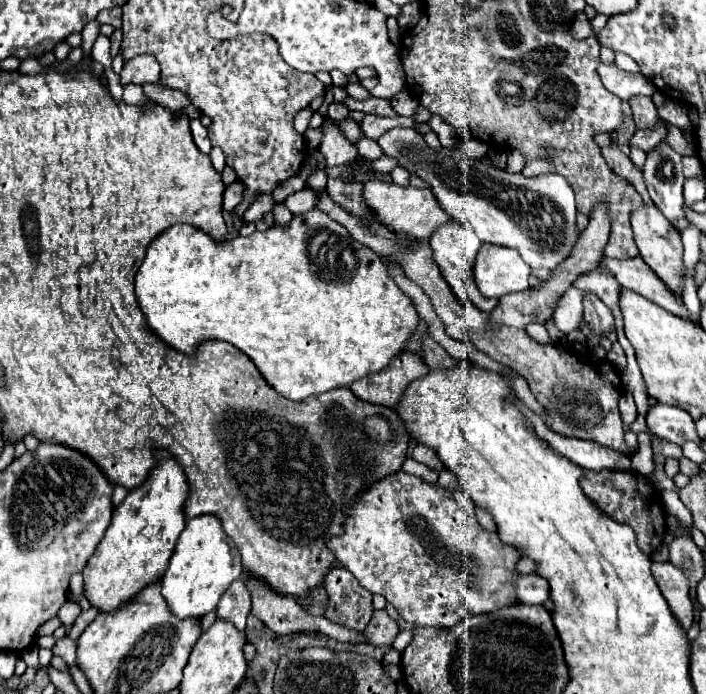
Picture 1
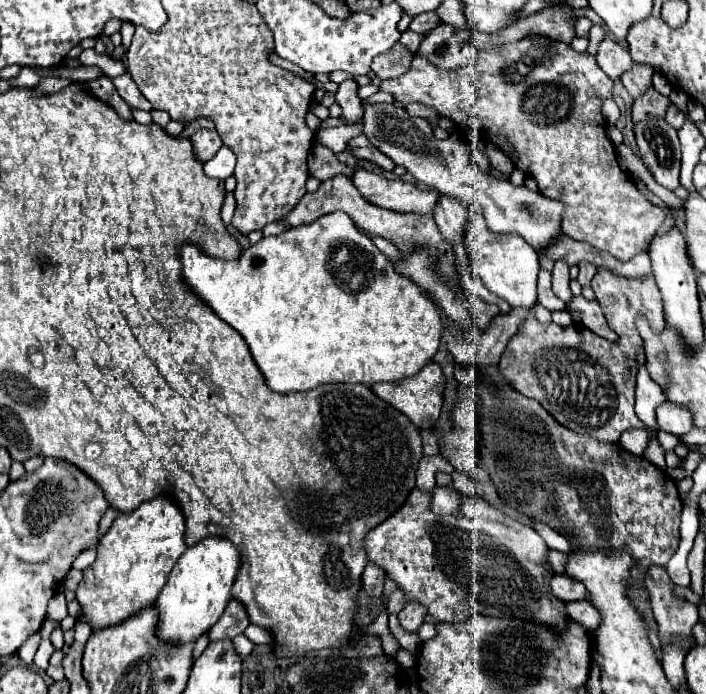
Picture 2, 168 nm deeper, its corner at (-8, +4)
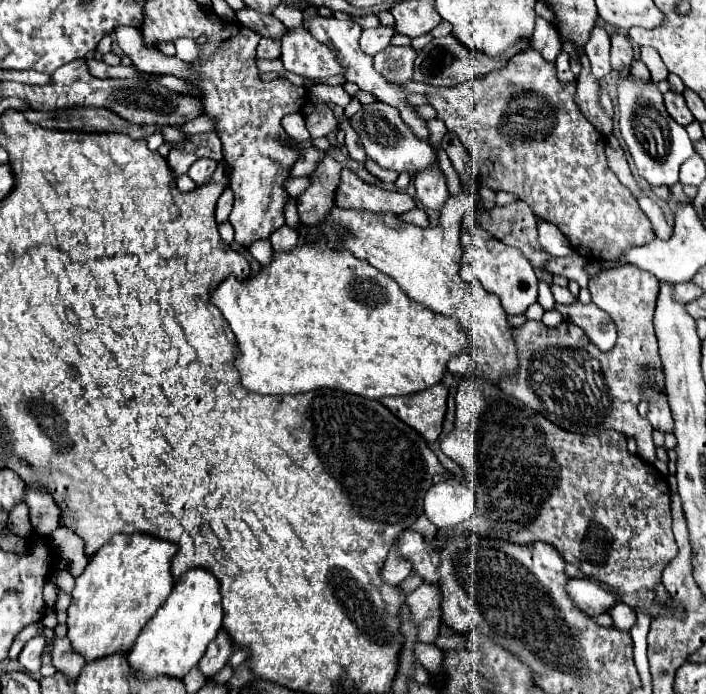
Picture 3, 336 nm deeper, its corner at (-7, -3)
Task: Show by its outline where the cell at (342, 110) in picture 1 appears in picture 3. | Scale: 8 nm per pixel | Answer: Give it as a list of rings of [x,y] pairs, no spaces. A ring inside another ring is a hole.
[[[315,105],[315,111],[307,117],[307,129],[315,139],[315,137],[327,137],[329,133],[337,131],[339,125],[333,111],[327,105]]]

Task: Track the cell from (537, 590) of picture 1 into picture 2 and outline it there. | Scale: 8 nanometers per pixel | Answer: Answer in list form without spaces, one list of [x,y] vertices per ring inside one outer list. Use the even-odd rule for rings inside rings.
[[[556,574],[552,578],[552,590],[564,602],[588,600],[588,590],[584,588],[584,584],[580,580],[568,576],[568,574]]]

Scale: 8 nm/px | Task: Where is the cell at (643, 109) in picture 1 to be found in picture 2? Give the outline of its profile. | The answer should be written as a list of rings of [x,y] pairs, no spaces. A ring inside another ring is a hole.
[[[634,64],[630,70],[626,70],[620,76],[620,80],[626,86],[626,90],[630,92],[630,96],[636,98],[652,84],[652,74],[654,74],[652,66],[648,66],[648,64]]]

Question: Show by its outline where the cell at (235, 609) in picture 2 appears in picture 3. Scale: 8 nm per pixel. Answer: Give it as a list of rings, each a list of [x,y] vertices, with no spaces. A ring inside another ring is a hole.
[[[221,629],[221,631],[217,633],[217,637],[211,641],[211,645],[207,647],[207,653],[205,653],[205,655],[201,657],[201,661],[199,661],[201,673],[203,673],[205,677],[211,677],[211,675],[215,675],[217,671],[221,671],[221,669],[227,665],[233,649],[235,649],[235,643],[233,643],[231,635],[225,633],[225,629]]]

